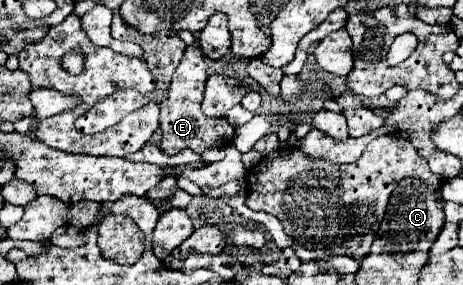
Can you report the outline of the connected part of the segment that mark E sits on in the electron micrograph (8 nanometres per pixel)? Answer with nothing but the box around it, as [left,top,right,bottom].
[160,39,234,155]

